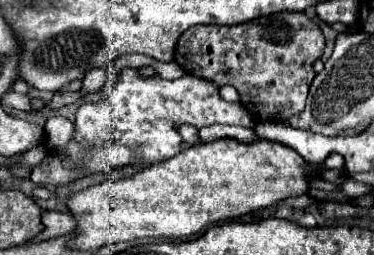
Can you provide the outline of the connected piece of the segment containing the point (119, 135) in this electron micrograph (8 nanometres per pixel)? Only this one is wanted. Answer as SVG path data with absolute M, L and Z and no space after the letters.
M136 69L122 71L116 87L102 103L82 103L74 123L78 141L102 147L102 151L86 159L86 169L92 173L108 173L136 163L160 163L174 157L182 143L176 127L182 123L198 129L214 123L254 127L242 105L222 101L218 89L206 85L206 81L194 81L194 77L186 75L174 81L160 77L140 79Z

